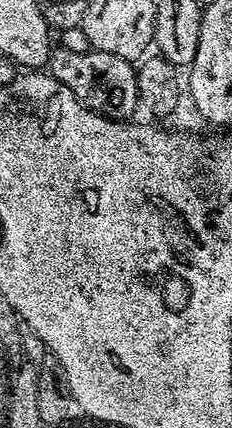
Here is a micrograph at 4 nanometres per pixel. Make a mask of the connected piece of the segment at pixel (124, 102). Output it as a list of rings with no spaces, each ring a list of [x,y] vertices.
[[[59,44],[52,49],[46,69],[61,80],[61,84],[65,84],[65,88],[69,88],[69,92],[73,92],[85,108],[104,114],[106,118],[127,120],[134,110],[140,109],[136,67],[129,60],[121,60],[121,56],[93,49],[89,52],[69,52],[69,48]]]

